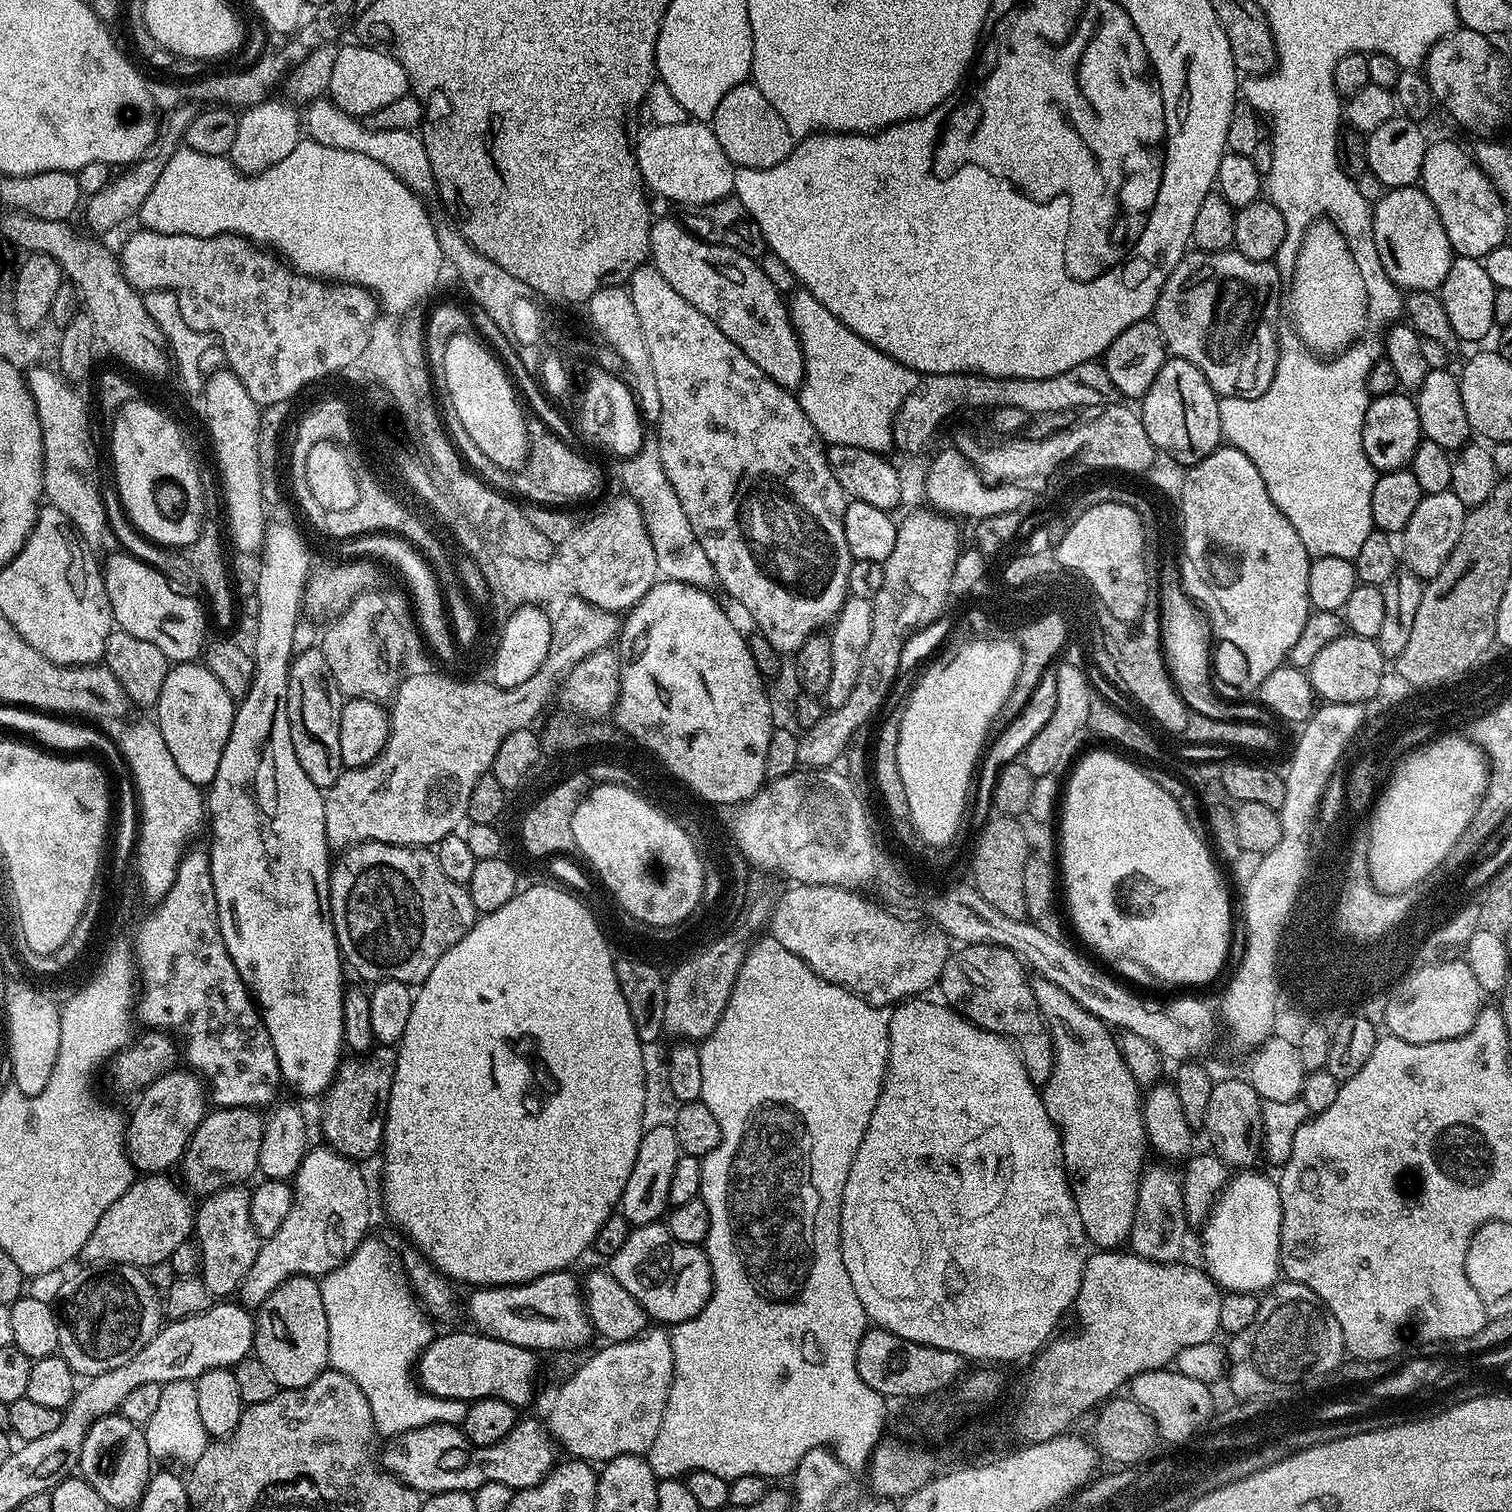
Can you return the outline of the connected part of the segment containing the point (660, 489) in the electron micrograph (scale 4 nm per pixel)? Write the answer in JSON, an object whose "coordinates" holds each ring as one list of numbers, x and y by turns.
{"coordinates":[[645,425,640,451,633,456,625,457,619,463,620,480,625,488,623,491,640,508,654,548,657,573,665,579,682,581,684,584,707,589,716,580,713,563,707,558,705,550,694,536,686,512,682,509,681,500,666,477,665,471,662,470,657,430,657,425]]}

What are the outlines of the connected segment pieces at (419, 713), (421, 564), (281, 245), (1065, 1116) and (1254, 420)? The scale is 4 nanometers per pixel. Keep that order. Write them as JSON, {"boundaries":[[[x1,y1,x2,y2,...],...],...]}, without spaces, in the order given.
{"boundaries":[[[579,596,576,600,568,600,564,612,556,616,556,640,551,639,546,662,542,662,538,674,522,682,522,686,499,688,487,679,455,680,452,676,443,676,439,670,401,680,391,701,388,741,379,756,363,768,345,768,338,782,324,792,329,849,343,850,354,844,366,844,373,838,383,844,434,846,457,831,465,823,470,794,474,794,478,778,491,769,494,754,498,754,498,746,502,746,502,738,514,730,529,727,548,700,552,680,563,679,578,661,609,647,617,639,620,626,617,613,595,608]],[[395,534,384,535,381,539,369,539,362,535,355,541,355,544,358,551,367,552,369,557,374,557,377,553,388,557,389,565,392,568,396,567,404,575,404,580,408,583,407,591,410,593,411,607,414,609,419,630,427,647,431,649,438,646,435,655,440,658,450,658,456,652,456,648,454,644,444,646,446,640,454,640,453,636,446,636,446,630,450,627,449,614,446,611,445,597,442,595,442,585,437,580,435,571,430,567,428,560,412,544]],[[304,138,294,146,294,150,290,150,290,154,286,154,286,158,282,158,282,162,270,166,270,170,258,172,255,176,247,177,247,179,236,171,227,155,211,157,210,154,196,153,192,148,180,146,166,162,162,172,158,174,158,180,154,183,154,188,150,190,150,194,146,195,146,200,142,202,138,220,144,223,141,225,147,231,157,232,158,234,186,234,187,236,206,238,207,236,221,236,224,232,231,232,255,238,257,241,265,242,270,246,274,244,278,248,276,250,297,271,317,278,328,277,342,282,358,284,375,293,383,311,388,312,408,308,409,304,416,301,417,297,424,296,424,293,435,293,437,291,436,283,440,280,440,267,444,268,446,264,436,237,437,227,428,218,423,205,425,206,425,203,421,198,412,193,381,163,366,157,365,154,352,153,350,150,332,149,330,146,320,145,312,139]],[[1036,978,1031,981,1031,985,1044,1025,1052,1035,1052,1073,1042,1086,1042,1095,1046,1114,1050,1114,1054,1126,1060,1132,1068,1185,1072,1188,1072,1197,1076,1200,1084,1233,1088,1235,1089,1241,1097,1249,1116,1250,1127,1241,1132,1229,1140,1177,1146,1171,1144,1151,1147,1153,1150,1148,1148,1137,1144,1134,1142,1088,1130,1074,1117,1037,1112,1037,1114,1032,1109,1025,1078,1006,1078,1002,1054,986,1054,982]],[[1316,224,1308,232,1308,240,1304,240,1304,252,1300,252,1296,288,1292,288,1292,304,1288,304,1288,328,1284,328,1284,356,1278,354,1276,373,1266,394,1253,400,1237,396,1220,400,1223,439,1254,462,1266,484,1266,494,1270,494,1290,526,1298,530,1298,538,1302,538,1302,546,1312,558,1329,556,1355,561,1359,548,1366,543,1366,534,1374,530,1370,497,1374,495,1378,469,1366,458,1362,446,1362,426,1370,399,1368,375,1385,355,1385,336,1401,319,1406,304,1401,289,1383,274,1377,275,1371,292,1360,268,1353,245,1338,228]]]}

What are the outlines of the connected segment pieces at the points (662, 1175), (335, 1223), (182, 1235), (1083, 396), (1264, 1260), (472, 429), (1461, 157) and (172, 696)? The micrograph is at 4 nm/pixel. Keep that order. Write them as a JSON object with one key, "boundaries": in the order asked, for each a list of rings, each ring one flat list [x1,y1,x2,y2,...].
{"boundaries":[[[671,1123,656,1124,653,1128,651,1125,645,1131,638,1146,638,1158,634,1158,634,1170,630,1170,630,1179,626,1182,626,1190,622,1190,618,1205,619,1215,625,1216,629,1224,654,1224,669,1211,670,1177,681,1155,676,1129]],[[328,1146,315,1148,305,1155,294,1177,292,1205,286,1222,282,1222,278,1234,261,1243,254,1266,250,1266,246,1278,242,1278,238,1300,249,1310,259,1308,261,1302,291,1276,327,1276,346,1262,360,1241,369,1235,372,1204,368,1201,368,1184,360,1173,361,1165]],[[144,1174,133,1179,126,1194,122,1194,122,1198,118,1198,118,1202,114,1202,114,1206,110,1206,106,1214,102,1214,98,1226,94,1226,90,1238,84,1244,83,1259,88,1259,88,1262,103,1262,105,1265,129,1264,141,1270,168,1262,194,1232,194,1204,188,1201,189,1193,183,1187,180,1189,170,1177,168,1174]],[[1091,360,1074,366,1074,370,1066,370,1062,374,1054,374,1050,378,994,378,982,376,974,372,955,372,954,374,934,374,924,376,917,383,916,389,902,402,900,413,896,416,894,444,904,452,916,452,936,431,947,416,960,412,963,408,985,408,991,410,1002,406,1014,406,1018,410,1033,417,1044,416,1047,412,1068,412,1071,408,1078,410,1099,409,1101,406,1117,403,1118,393,1114,382,1110,382,1110,374,1106,374,1103,363]],[[1244,1170,1233,1175,1215,1201,1211,1216,1204,1228,1203,1267,1221,1289,1260,1294,1277,1283,1282,1272,1282,1206,1277,1181,1259,1176,1256,1170]],[[472,334,450,338,444,351,446,395,452,399,452,408,456,411,465,434,472,439,473,446,490,463,497,464,500,468,520,470,528,457,529,425,526,420,524,422,517,389,504,364,493,353,492,357,479,342,481,343]],[[1452,140,1429,143,1418,184,1424,189,1426,198,1430,198,1434,210,1438,210,1442,230,1446,230,1446,238,1450,238,1450,246,1456,256,1480,260,1490,254,1490,250,1505,243,1509,209,1469,149,1467,152]],[[176,662,169,667,164,692,158,694,154,719,162,730,170,758,174,758,178,770,190,782,208,786,214,774,218,774,218,762,222,762,222,750,226,750,234,726,236,705,237,701,226,694,226,686,202,662]]]}

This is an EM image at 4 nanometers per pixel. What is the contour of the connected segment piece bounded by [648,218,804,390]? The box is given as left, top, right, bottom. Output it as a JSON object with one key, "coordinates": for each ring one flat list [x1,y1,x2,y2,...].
{"coordinates":[[653,219,650,230,650,262,670,282,694,310,706,314,758,370,765,372,778,386,799,389,804,380,804,352,800,349,792,323,788,319,785,297,766,278,753,257,726,246,708,244,688,232,679,219]]}

